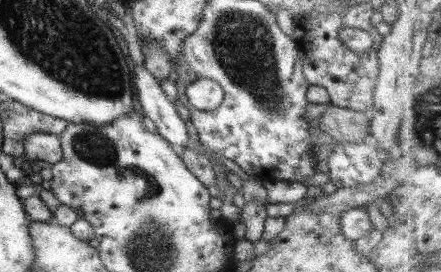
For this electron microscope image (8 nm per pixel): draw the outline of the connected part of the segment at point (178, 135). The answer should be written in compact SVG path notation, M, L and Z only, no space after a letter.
M132 64L132 76L132 85L141 106L140 110L143 116L154 123L154 131L162 136L174 150L190 145L186 142L189 138L186 135L184 121L160 89L159 81L142 64Z

